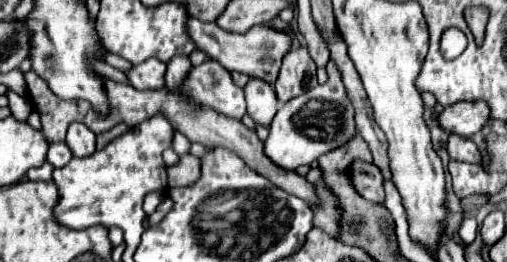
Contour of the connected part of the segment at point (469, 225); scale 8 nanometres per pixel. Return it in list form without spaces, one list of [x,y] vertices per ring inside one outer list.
[[[464,217],[458,235],[466,245],[472,244],[478,234],[478,223],[473,217]]]

